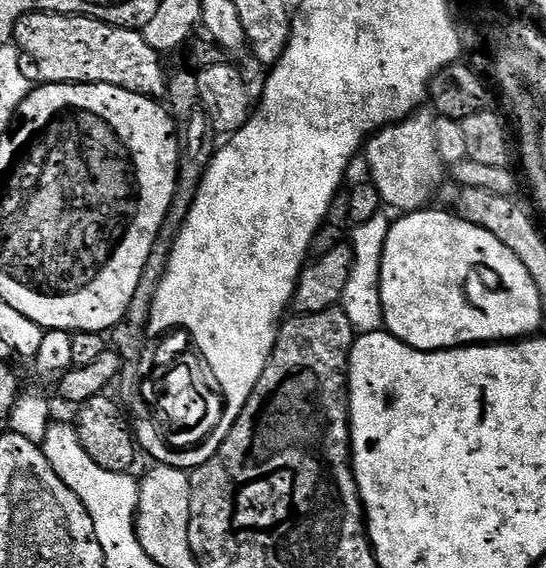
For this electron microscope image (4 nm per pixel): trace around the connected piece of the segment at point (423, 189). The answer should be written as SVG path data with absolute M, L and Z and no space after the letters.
M419 108L402 121L383 125L364 146L364 158L370 168L369 180L380 191L383 206L399 209L399 214L427 208L433 202L430 200L434 192L442 185L444 166L436 151L434 119L435 114L429 108Z

